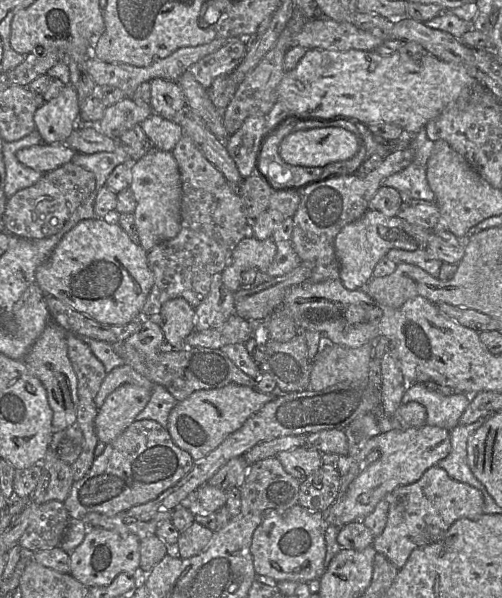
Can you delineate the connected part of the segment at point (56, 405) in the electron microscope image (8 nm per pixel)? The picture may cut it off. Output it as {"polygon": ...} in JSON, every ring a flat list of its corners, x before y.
{"polygon":[[56,322,49,323,23,359,46,389,48,403,53,411,54,431,64,430,77,420,78,380,68,356,67,333]]}

